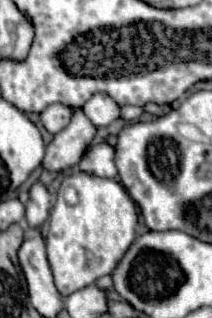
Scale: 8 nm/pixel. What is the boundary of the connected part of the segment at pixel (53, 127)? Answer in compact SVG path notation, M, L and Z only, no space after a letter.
M55 103L55 105L49 105L43 113L41 113L41 123L43 123L43 127L51 133L51 135L55 135L55 133L59 133L59 131L63 131L65 127L67 127L67 121L71 119L71 109L67 109L65 105L59 105L59 103Z

